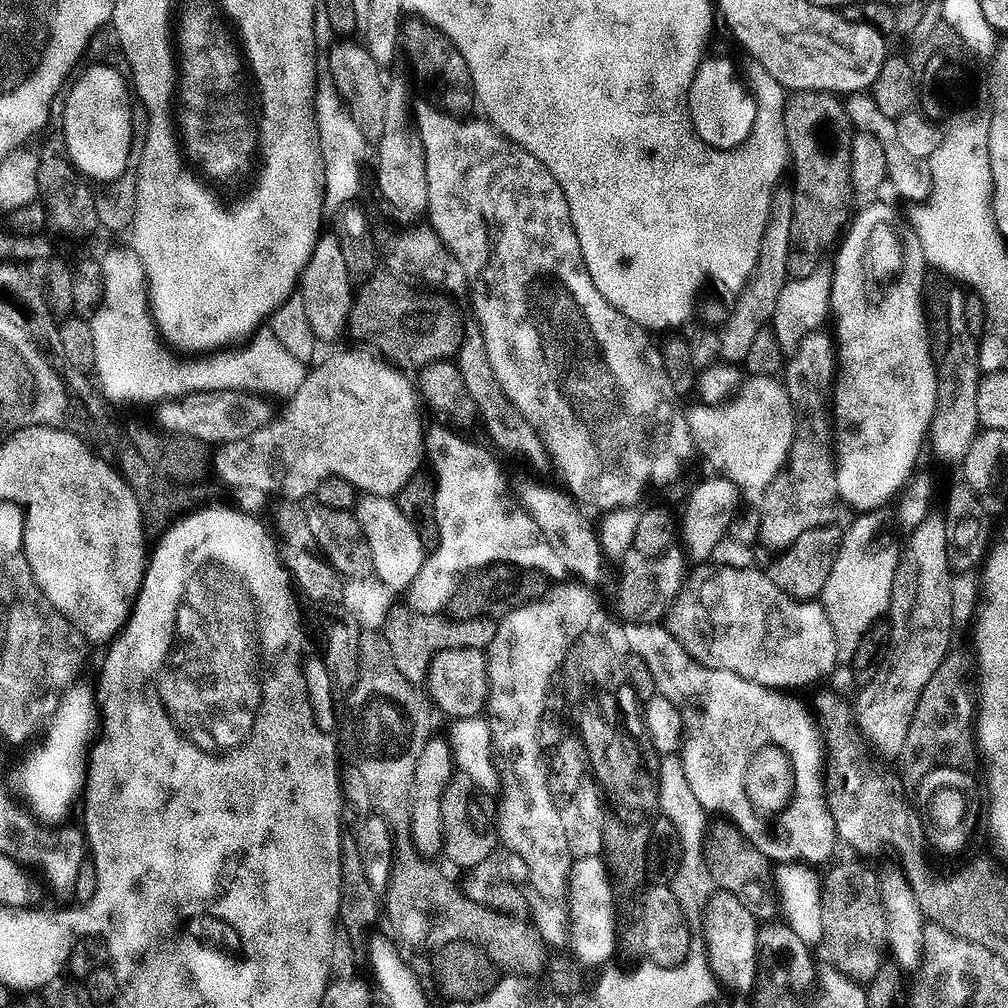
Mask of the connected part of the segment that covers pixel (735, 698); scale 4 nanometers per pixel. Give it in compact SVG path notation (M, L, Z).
M663 623L635 624L629 627L624 640L629 644L631 655L640 656L642 662L650 669L654 678L654 686L657 693L670 702L679 710L684 727L684 743L678 753L682 766L685 767L686 779L690 782L691 793L701 803L708 814L713 812L737 811L742 805L742 769L745 759L766 745L769 741L780 741L780 744L787 748L787 752L795 759L797 767L802 768L804 784L798 794L798 799L792 804L791 810L786 814L780 814L778 823L784 831L784 840L790 847L796 848L795 859L809 866L827 865L832 851L838 845L834 818L828 809L828 798L826 795L826 745L822 735L821 725L817 717L799 700L799 695L789 694L787 691L778 688L767 688L753 680L742 678L730 670L721 668L706 668L697 663L692 656L682 654L680 643L668 632Z

